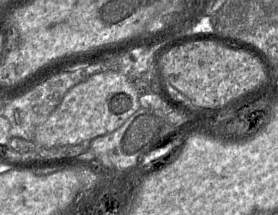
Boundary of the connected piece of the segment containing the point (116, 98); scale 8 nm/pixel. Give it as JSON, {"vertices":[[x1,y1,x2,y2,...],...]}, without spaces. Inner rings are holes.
{"vertices":[[120,71,94,74,72,87,47,120,36,127,33,142,44,147,79,144,111,133,140,107,139,92]]}

